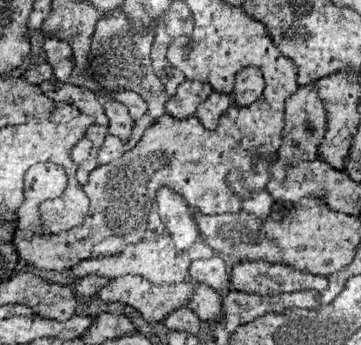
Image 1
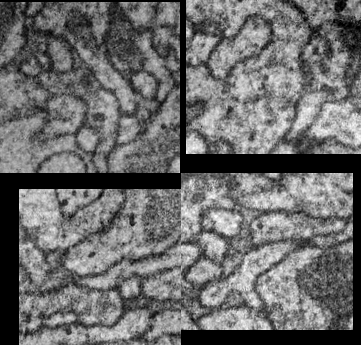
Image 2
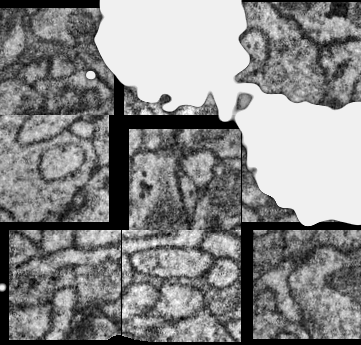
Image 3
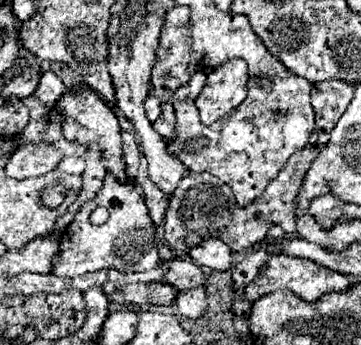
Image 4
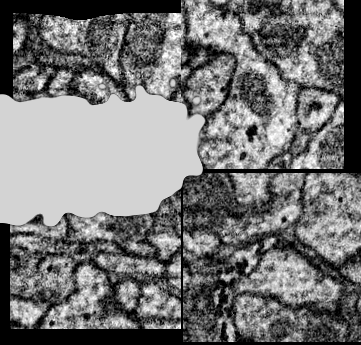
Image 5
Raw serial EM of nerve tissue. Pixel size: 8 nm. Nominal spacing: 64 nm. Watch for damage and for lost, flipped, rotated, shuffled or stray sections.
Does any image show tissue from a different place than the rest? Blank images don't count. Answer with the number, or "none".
none

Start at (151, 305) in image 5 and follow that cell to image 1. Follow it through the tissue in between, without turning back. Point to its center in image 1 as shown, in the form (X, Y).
(105, 327)

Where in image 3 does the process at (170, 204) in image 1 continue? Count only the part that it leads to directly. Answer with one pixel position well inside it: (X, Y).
(199, 166)

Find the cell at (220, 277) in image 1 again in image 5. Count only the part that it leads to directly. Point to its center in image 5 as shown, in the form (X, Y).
(203, 243)

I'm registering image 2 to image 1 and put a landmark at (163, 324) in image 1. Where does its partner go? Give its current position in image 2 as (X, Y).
(189, 282)

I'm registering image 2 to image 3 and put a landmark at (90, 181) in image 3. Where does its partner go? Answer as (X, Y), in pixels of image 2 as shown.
(108, 208)

